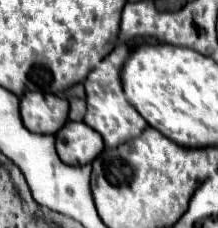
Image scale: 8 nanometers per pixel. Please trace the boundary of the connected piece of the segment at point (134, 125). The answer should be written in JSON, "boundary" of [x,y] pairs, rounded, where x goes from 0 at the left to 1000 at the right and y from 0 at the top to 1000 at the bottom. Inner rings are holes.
{"boundary":[[[532,202],[394,342],[394,447],[404,447],[404,491],[385,509],[385,535],[431,561],[486,640],[541,640],[615,588],[642,588],[679,535],[578,447],[578,421],[560,412],[560,368],[541,360],[541,307],[560,307],[560,272],[578,263],[578,237],[596,228],[596,202]]]}

